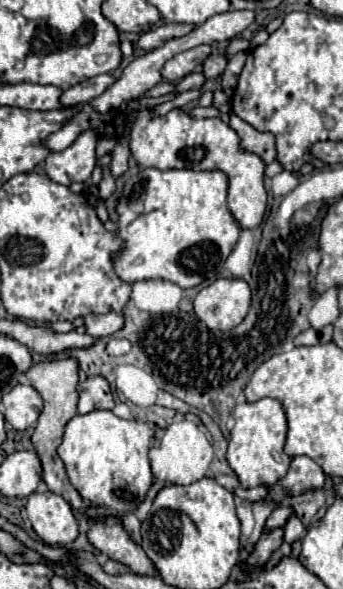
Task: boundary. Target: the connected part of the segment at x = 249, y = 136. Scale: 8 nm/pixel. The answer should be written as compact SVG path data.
M235 113L229 115L231 121L229 125L237 131L239 139L241 139L241 151L251 151L255 155L259 155L265 163L275 161L275 137L269 131L257 131L253 129L249 123L245 123L243 119L239 119Z

